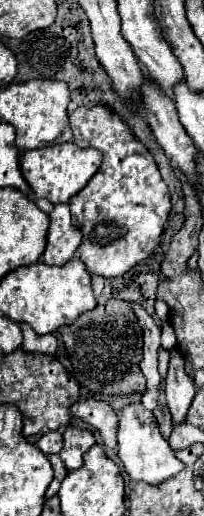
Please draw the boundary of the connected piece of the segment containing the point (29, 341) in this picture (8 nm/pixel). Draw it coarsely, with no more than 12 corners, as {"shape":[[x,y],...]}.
{"shape":[[20,323],[22,349],[30,353],[56,353],[54,335],[38,335]]}

